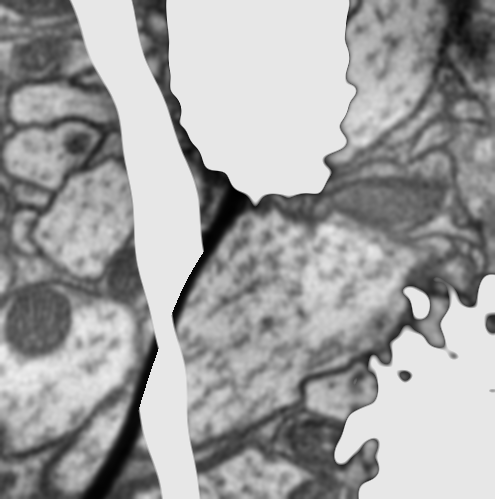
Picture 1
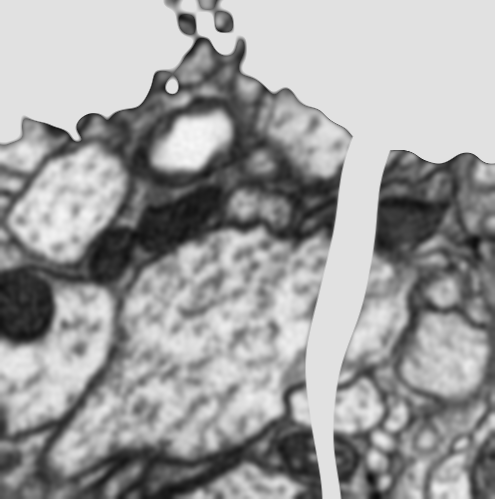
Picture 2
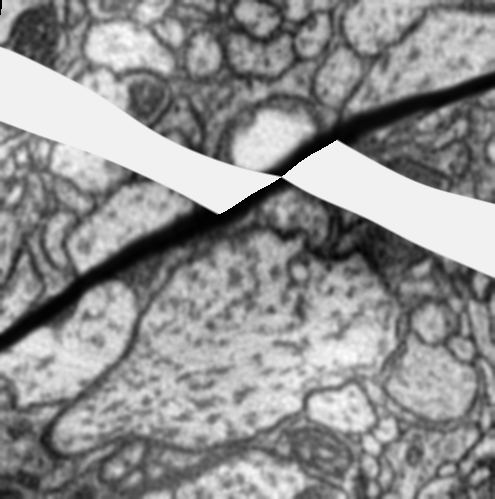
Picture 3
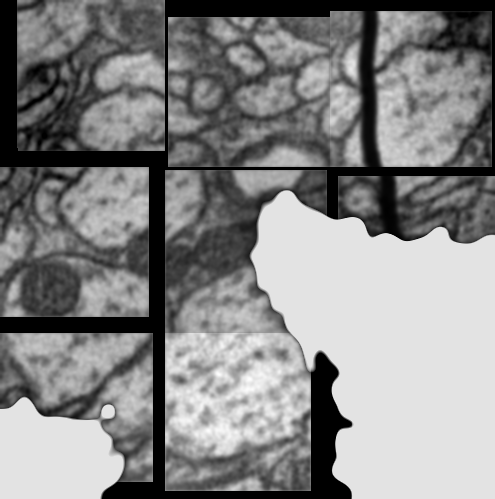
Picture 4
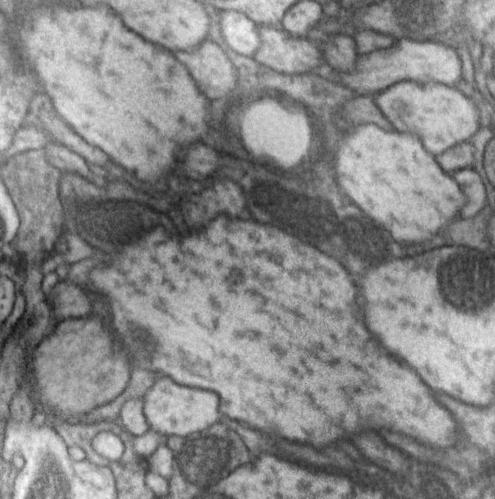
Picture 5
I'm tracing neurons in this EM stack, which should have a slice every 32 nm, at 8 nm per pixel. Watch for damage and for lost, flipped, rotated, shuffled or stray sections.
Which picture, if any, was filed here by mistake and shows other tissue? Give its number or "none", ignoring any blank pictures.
none

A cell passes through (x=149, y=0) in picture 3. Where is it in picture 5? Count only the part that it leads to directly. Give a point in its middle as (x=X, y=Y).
(x=380, y=16)

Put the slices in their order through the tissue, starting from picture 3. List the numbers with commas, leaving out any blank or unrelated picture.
3, 2, 1, 5, 4

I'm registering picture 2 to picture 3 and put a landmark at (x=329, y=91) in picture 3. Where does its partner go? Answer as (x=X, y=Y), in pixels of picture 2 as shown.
(x=243, y=90)

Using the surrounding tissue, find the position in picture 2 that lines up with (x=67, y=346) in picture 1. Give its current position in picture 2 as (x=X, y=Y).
(x=54, y=329)

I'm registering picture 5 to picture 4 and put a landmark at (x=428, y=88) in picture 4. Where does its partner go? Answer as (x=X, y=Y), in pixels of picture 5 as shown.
(x=83, y=46)

